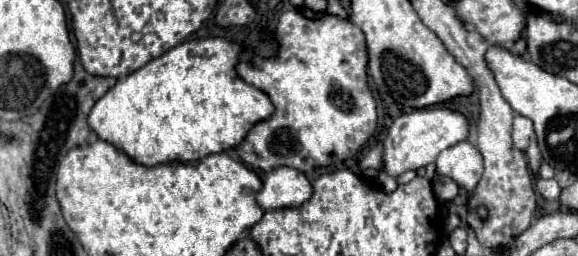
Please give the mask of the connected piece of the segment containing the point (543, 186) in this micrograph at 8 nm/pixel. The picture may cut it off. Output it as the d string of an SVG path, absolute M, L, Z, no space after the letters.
M537 179L537 191L545 199L557 199L561 187L559 187L559 183L555 179Z

